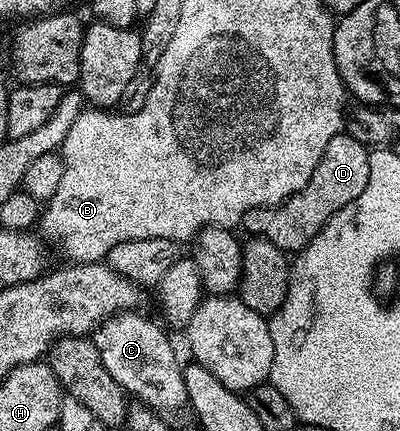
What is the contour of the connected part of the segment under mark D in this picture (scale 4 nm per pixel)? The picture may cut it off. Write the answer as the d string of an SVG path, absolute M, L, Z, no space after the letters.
M346 133L335 135L326 145L326 153L322 153L322 161L318 161L318 169L306 181L306 185L298 193L294 193L284 203L277 207L255 207L244 214L242 227L245 227L252 237L263 237L276 246L279 251L295 253L301 251L309 241L362 189L366 189L366 181L370 177L370 161L368 160L369 148L354 141Z

